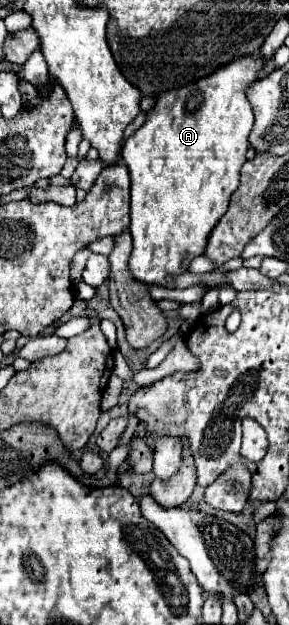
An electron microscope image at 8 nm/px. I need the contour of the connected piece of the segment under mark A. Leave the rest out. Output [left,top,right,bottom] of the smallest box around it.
[121,55,269,287]

